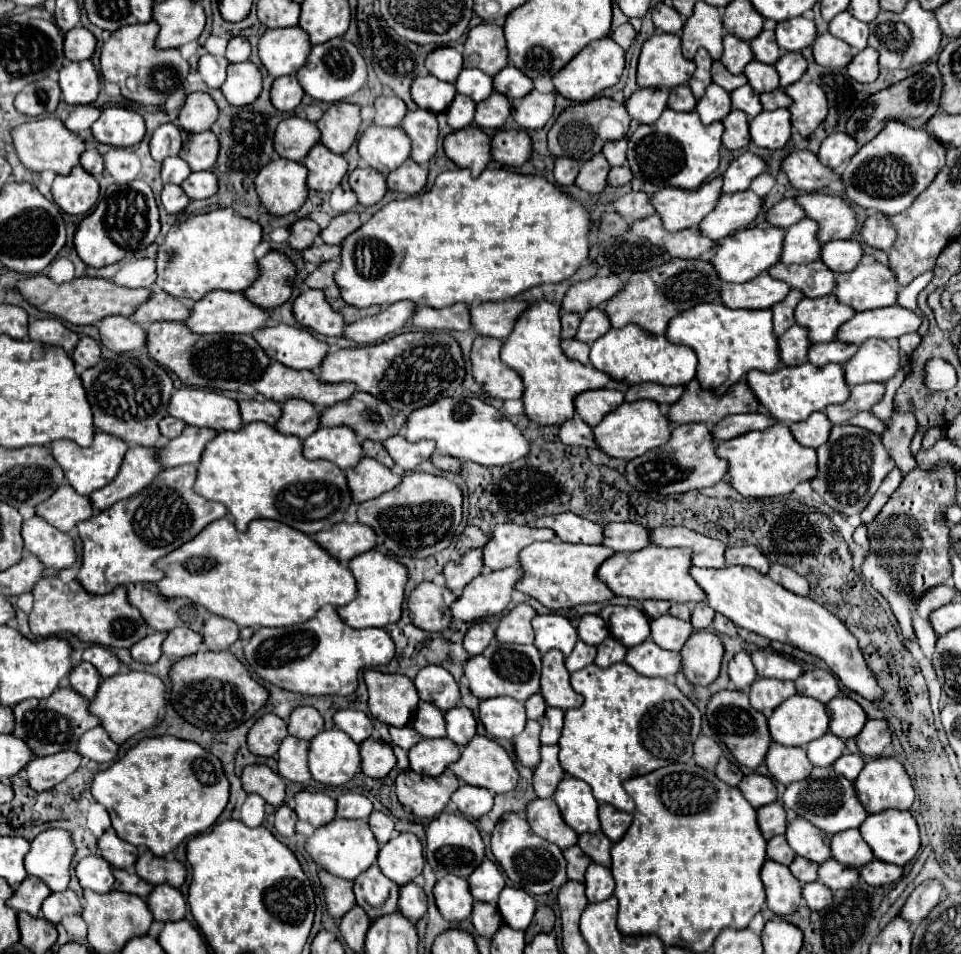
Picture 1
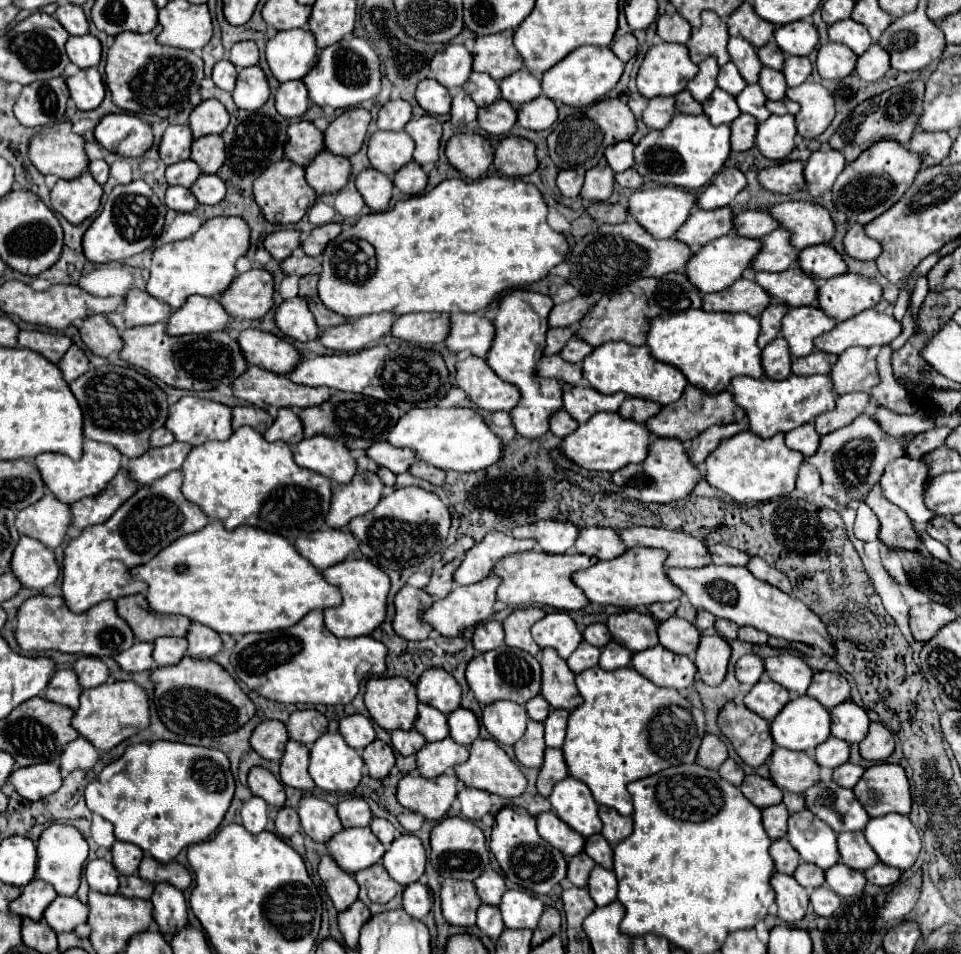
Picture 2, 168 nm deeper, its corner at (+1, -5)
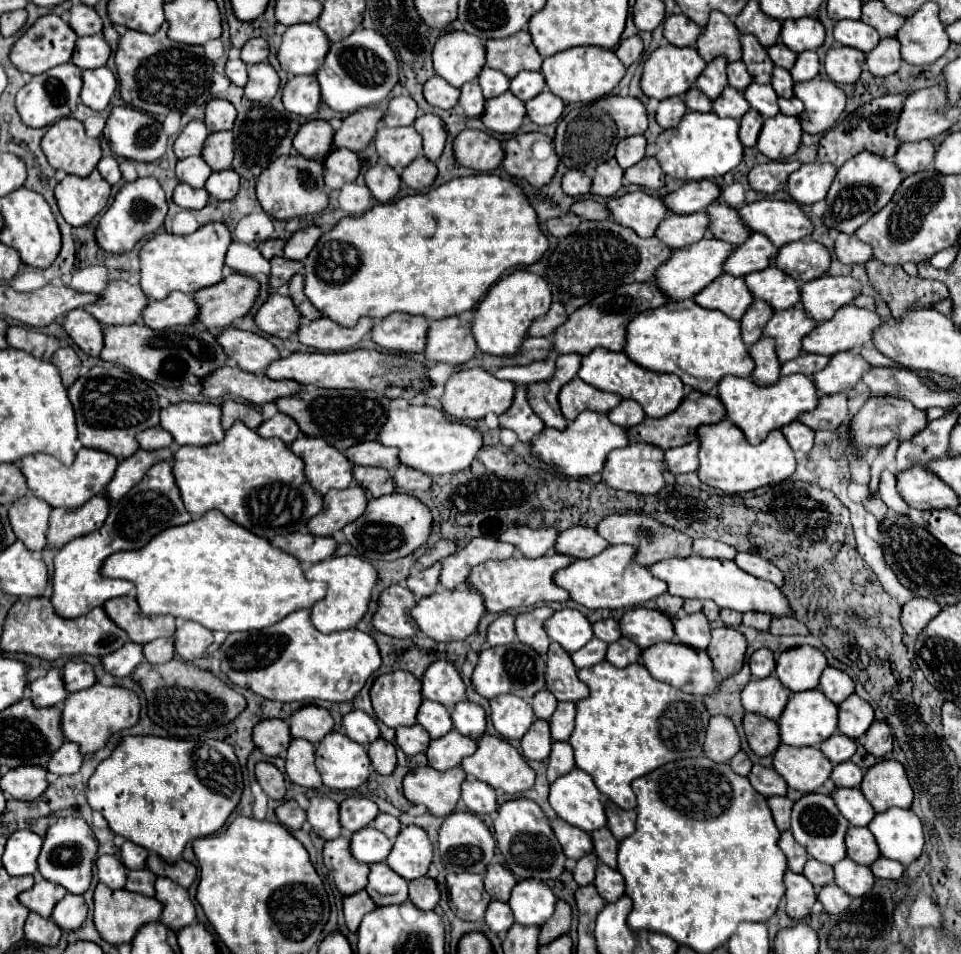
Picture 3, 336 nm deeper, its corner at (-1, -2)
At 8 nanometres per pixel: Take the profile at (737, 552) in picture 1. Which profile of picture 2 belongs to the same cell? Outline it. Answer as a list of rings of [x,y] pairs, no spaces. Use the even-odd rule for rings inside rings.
[[[714,544],[708,548],[712,554],[714,564],[728,564],[728,566],[746,566],[750,562],[750,554],[740,552],[726,544]]]

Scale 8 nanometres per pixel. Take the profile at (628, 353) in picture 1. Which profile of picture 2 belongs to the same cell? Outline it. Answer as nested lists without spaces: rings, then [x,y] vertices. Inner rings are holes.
[[[624,340],[606,342],[606,344],[594,348],[594,352],[584,358],[582,372],[584,372],[584,378],[592,384],[592,388],[596,388],[602,394],[624,392],[628,396],[654,400],[654,402],[658,402],[662,406],[676,402],[682,396],[682,392],[684,392],[684,388],[688,384],[688,380],[680,372],[680,368],[656,360],[650,354],[648,346],[634,348],[632,344],[626,344]]]

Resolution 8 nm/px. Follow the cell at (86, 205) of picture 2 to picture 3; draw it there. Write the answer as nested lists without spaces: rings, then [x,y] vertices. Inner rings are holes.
[[[92,171],[88,177],[66,175],[56,185],[56,201],[66,223],[82,227],[106,207],[110,191],[110,183],[98,171]]]

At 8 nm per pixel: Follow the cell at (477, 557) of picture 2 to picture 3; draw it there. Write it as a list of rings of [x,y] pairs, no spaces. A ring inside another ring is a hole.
[[[474,537],[466,547],[458,549],[454,555],[448,555],[442,559],[442,573],[440,583],[446,589],[456,589],[468,579],[468,573],[474,565],[480,565],[484,561],[502,561],[512,557],[516,549],[510,543],[500,543],[496,539],[484,539]]]

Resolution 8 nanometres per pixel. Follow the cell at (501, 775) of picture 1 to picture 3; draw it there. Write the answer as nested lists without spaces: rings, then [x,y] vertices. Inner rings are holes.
[[[484,735],[482,741],[478,743],[476,753],[462,759],[462,769],[466,771],[466,775],[492,785],[494,789],[502,789],[508,795],[516,795],[516,793],[530,789],[534,785],[534,777],[536,777],[534,771],[530,769],[530,765],[526,763],[526,759],[508,741],[504,741],[500,737],[492,737],[492,735]]]

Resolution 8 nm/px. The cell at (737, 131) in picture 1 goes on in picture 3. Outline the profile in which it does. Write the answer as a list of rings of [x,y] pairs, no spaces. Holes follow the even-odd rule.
[[[750,109],[740,119],[740,141],[742,141],[744,147],[754,147],[756,145],[756,139],[760,135],[762,125],[764,125],[764,119],[756,109]]]

